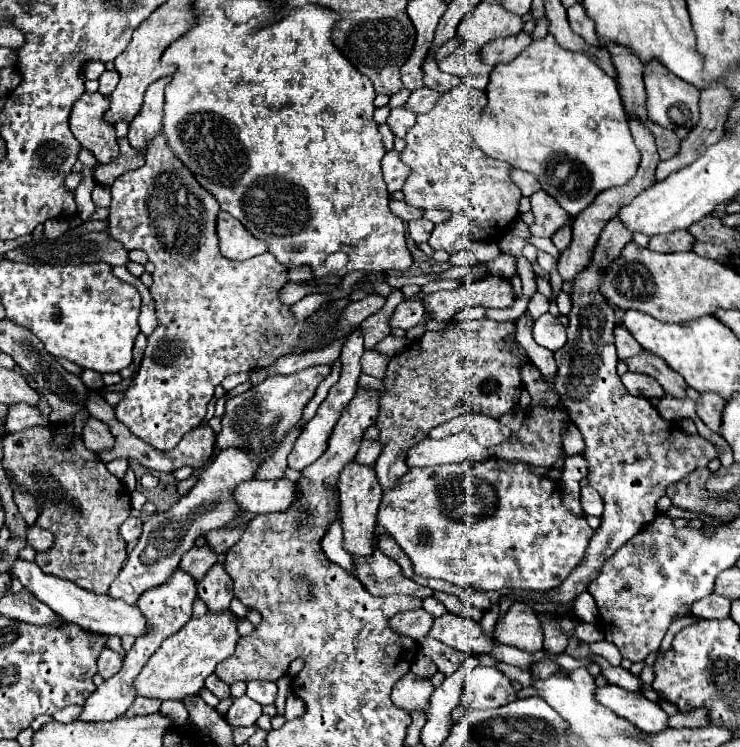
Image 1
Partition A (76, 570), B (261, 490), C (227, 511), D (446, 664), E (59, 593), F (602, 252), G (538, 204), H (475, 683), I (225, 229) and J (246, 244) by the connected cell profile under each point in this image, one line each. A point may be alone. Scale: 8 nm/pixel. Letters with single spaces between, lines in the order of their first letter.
A
B
C
D
E
F
G
H
I J

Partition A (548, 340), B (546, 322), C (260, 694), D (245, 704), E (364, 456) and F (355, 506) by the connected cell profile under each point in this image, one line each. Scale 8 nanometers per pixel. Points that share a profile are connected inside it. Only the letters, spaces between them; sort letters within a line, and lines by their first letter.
A B
C
D
E
F

